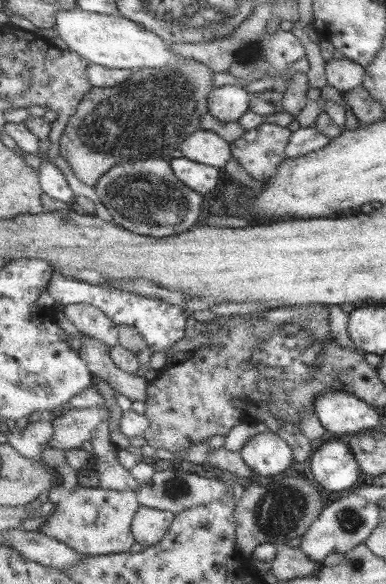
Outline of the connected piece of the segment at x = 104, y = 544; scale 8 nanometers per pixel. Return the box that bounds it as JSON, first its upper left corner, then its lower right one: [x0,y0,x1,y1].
[42,487,142,556]

